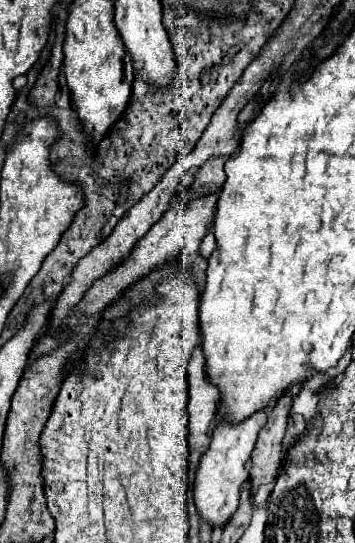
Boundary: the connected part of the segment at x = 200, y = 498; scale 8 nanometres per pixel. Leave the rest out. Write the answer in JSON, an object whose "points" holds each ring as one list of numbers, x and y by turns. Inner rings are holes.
{"points":[[253,413,249,421,241,423,229,423,229,421,219,421,209,449,203,453,199,467,197,467,197,477,195,477,195,505,197,513,207,519,211,525,225,525,229,517,235,513,239,505,239,489,243,481,247,481,249,473,245,471,245,463,251,457,253,445,257,441,257,433,267,421,267,413]]}

